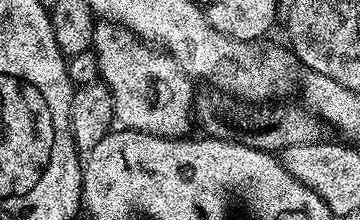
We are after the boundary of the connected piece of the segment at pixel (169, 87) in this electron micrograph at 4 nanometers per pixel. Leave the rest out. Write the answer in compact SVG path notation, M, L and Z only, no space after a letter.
M110 22L96 23L93 49L102 83L113 94L115 119L124 129L164 136L167 140L190 133L191 107L195 104L193 80L171 53L140 40L122 24Z

